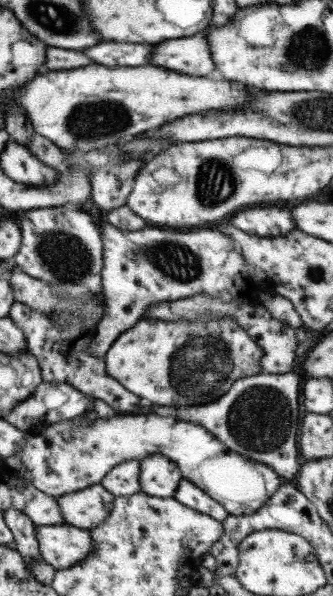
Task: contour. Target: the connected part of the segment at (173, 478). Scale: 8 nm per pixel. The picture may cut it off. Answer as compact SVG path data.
M152 453L140 462L140 486L144 494L173 497L183 479L176 463L160 453Z

